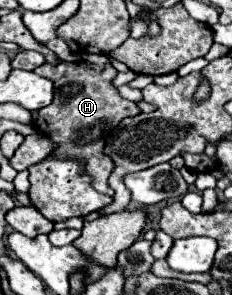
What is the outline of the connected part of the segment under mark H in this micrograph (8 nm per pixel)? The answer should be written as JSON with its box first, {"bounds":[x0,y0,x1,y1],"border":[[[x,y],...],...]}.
{"bounds":[33,62,139,196],"border":[[[63,62],[59,66],[43,64],[43,66],[35,68],[35,74],[49,78],[55,84],[53,102],[49,106],[41,108],[33,122],[33,128],[41,136],[47,136],[51,142],[55,142],[55,150],[51,152],[51,156],[59,158],[59,160],[83,162],[83,170],[91,178],[91,186],[101,194],[107,194],[107,196],[115,194],[107,184],[107,178],[111,174],[111,160],[107,160],[107,156],[103,156],[105,130],[109,126],[119,124],[119,120],[123,120],[127,116],[139,114],[139,108],[133,102],[123,100],[117,94],[117,88],[111,86],[111,80],[115,78],[117,70],[109,68],[109,66],[99,68],[99,66],[85,64],[85,62],[79,62],[79,64]]]}

